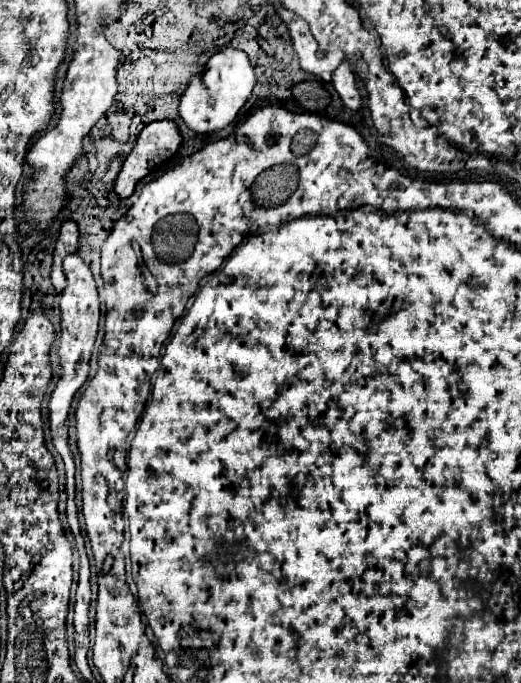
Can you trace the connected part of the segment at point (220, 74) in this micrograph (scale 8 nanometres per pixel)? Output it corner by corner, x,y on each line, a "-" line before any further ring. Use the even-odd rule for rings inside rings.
226,47
208,59
204,73
192,79
186,91
182,93
180,107
178,107
180,117
196,133
220,131
236,119
242,105
248,101
254,89
254,83
256,83
256,77
254,77
254,69
250,65
248,55
240,49

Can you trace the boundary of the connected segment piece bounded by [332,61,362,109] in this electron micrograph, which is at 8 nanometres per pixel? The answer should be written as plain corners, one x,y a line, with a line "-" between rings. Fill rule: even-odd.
342,61
336,67
336,71
332,73
332,85
348,109
360,109
362,99
360,99
360,93
356,89
356,81
354,81
354,75
350,71
350,65
346,61

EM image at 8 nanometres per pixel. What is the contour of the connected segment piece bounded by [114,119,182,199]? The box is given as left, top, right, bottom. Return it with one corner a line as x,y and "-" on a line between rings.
154,121
148,123
134,149
126,157
120,175
116,177
116,193
118,197
130,197
134,193
134,187
140,179
150,175
152,171
158,171
164,167
168,159
176,155
176,151
182,145
182,135
178,131
178,125
174,121

